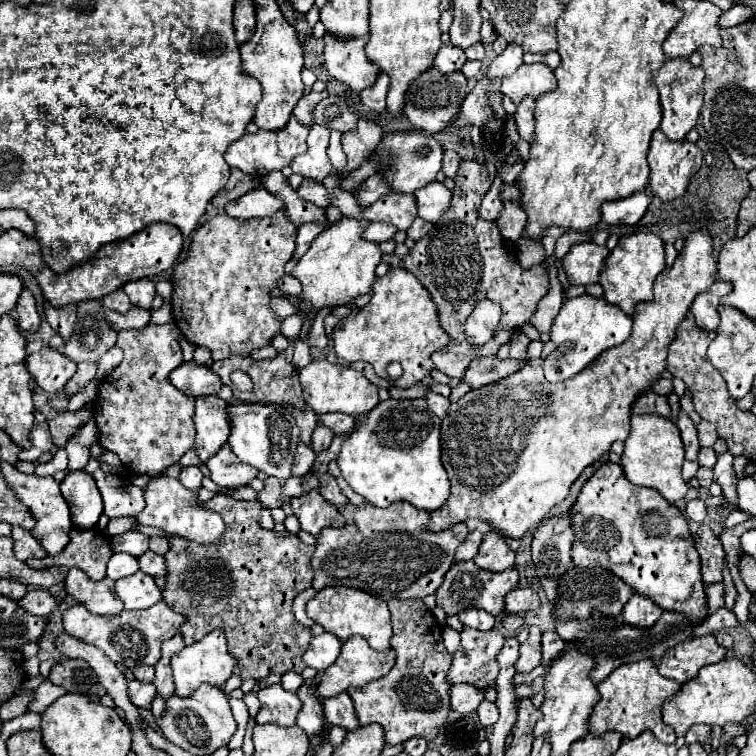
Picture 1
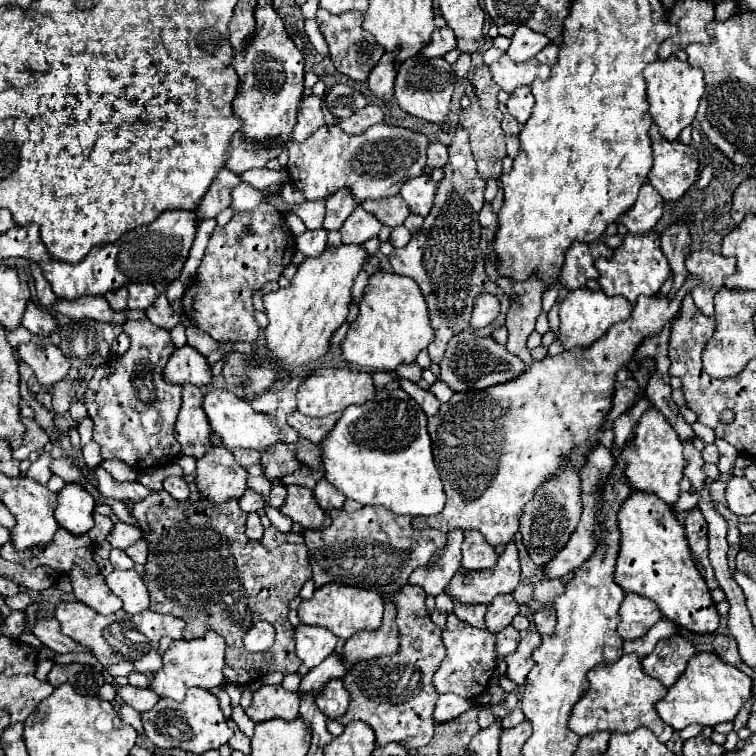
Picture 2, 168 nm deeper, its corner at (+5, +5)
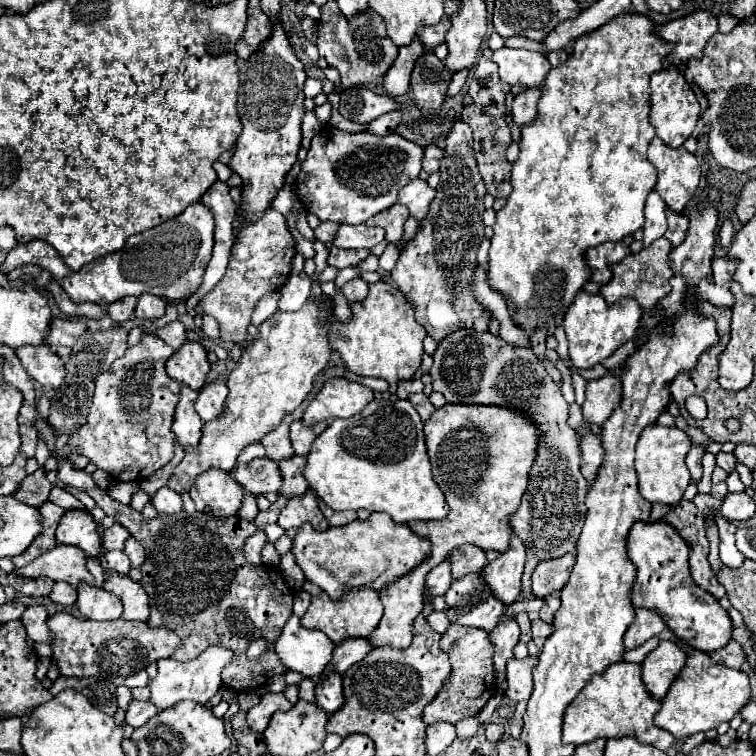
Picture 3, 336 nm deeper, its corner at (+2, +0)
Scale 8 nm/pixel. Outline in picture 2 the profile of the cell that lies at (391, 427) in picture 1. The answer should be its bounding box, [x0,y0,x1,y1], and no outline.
[320,389,446,515]

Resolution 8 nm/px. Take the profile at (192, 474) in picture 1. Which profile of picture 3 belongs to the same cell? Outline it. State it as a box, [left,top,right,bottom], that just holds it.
[151,486,183,514]

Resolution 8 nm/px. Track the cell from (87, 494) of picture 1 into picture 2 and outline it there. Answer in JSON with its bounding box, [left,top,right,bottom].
[56,483,94,535]

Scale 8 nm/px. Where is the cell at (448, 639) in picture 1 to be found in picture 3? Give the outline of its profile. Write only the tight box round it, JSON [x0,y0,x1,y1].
[427,612,449,634]

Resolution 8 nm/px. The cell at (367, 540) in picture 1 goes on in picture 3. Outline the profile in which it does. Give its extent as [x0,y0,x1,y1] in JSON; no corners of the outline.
[293,512,431,600]

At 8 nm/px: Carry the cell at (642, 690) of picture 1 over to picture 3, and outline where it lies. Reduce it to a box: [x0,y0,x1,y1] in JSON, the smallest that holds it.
[563,662,675,750]

